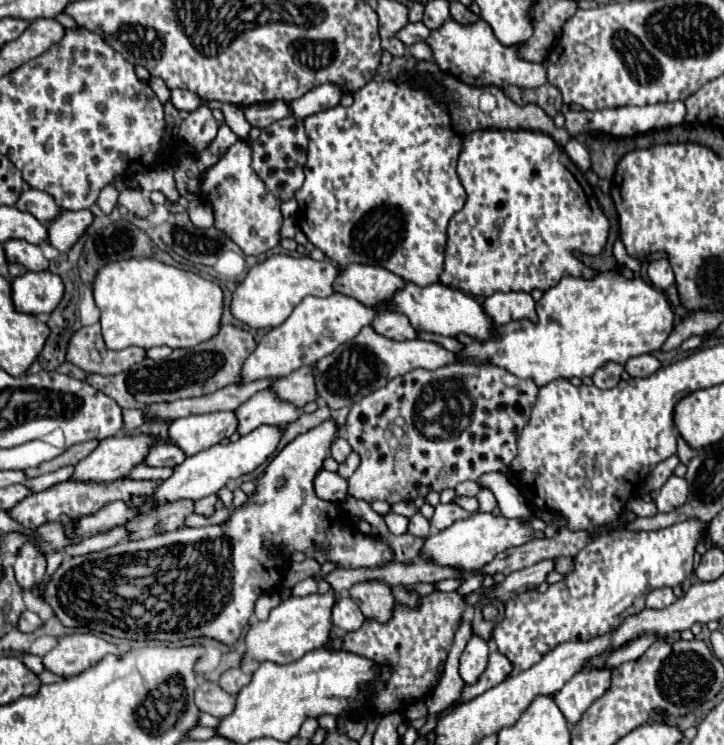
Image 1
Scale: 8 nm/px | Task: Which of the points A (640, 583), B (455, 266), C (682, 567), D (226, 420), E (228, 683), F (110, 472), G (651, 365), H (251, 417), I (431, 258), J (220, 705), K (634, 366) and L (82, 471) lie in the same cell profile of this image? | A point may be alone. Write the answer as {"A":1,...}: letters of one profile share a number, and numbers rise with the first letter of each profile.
{"A":1,"B":2,"C":1,"D":3,"E":4,"F":5,"G":6,"H":7,"I":8,"J":9,"K":6,"L":5}

